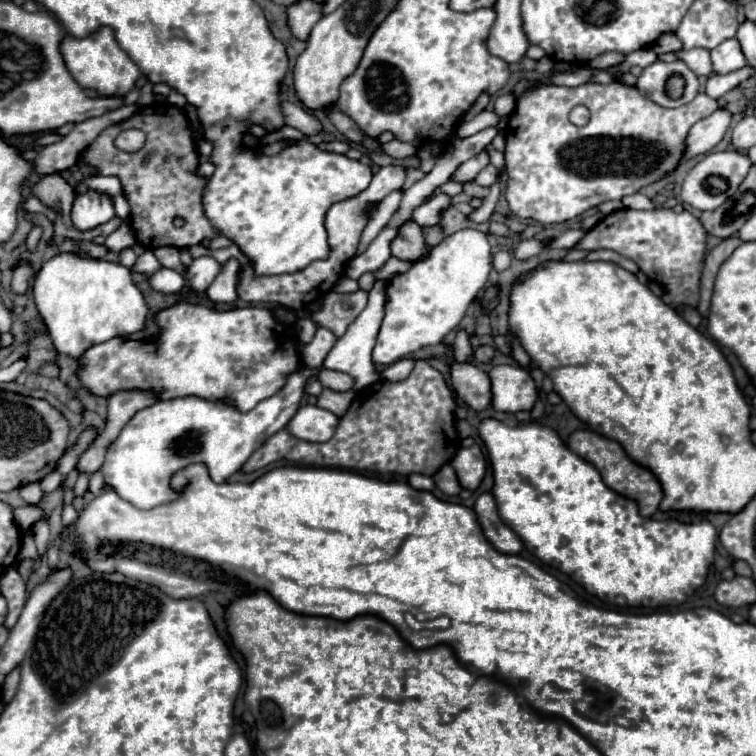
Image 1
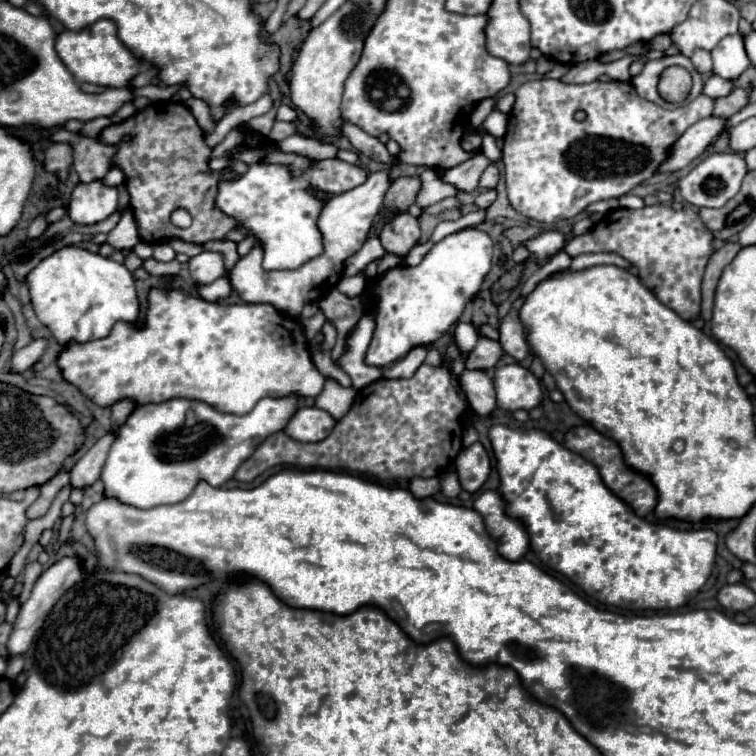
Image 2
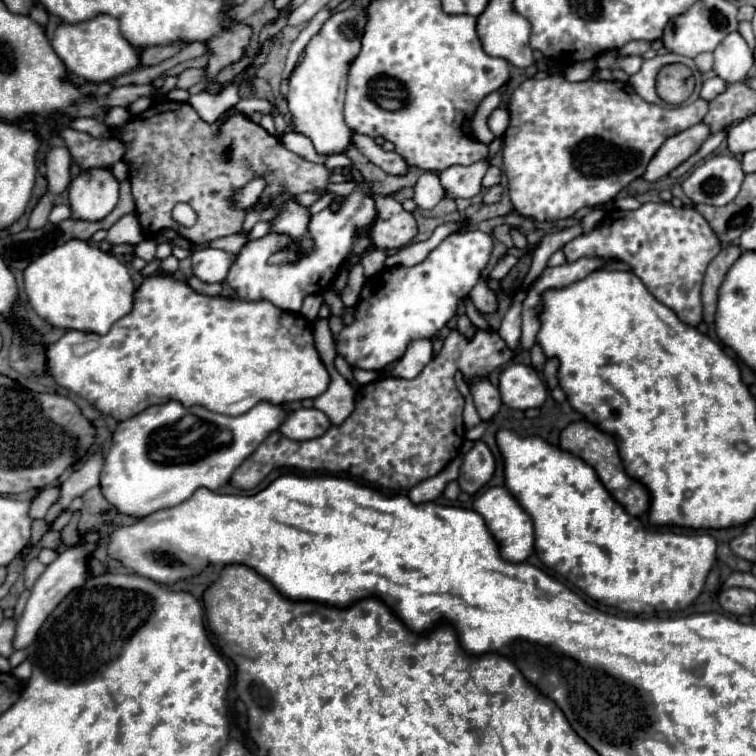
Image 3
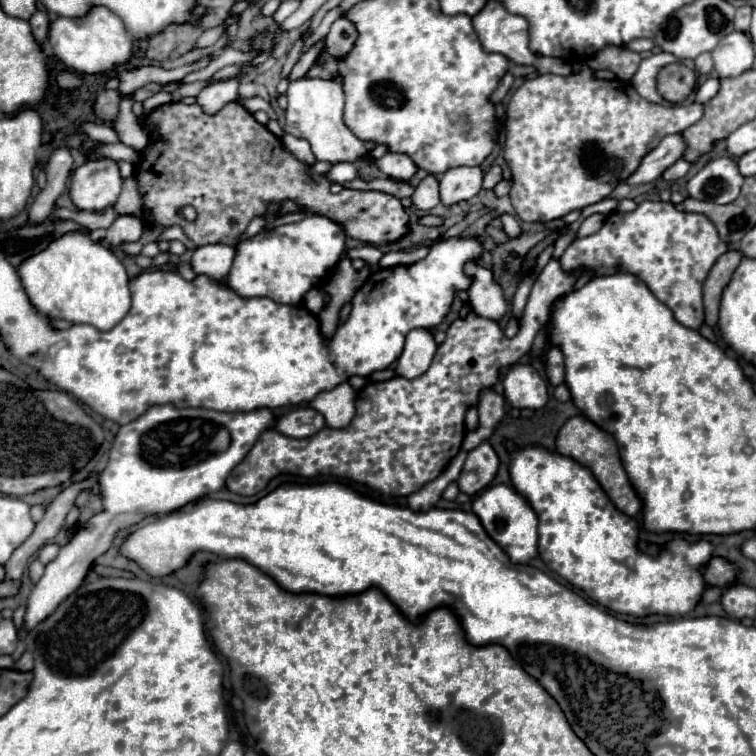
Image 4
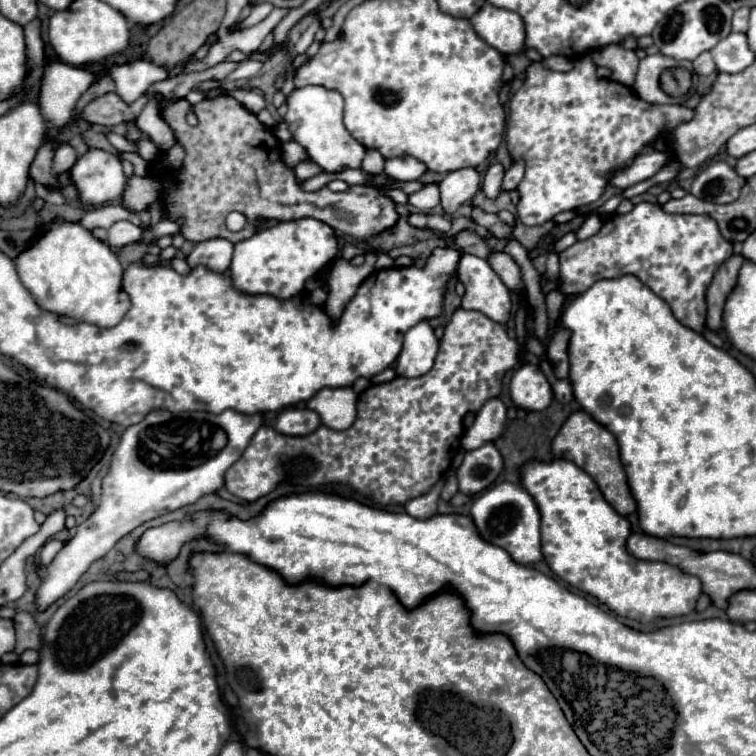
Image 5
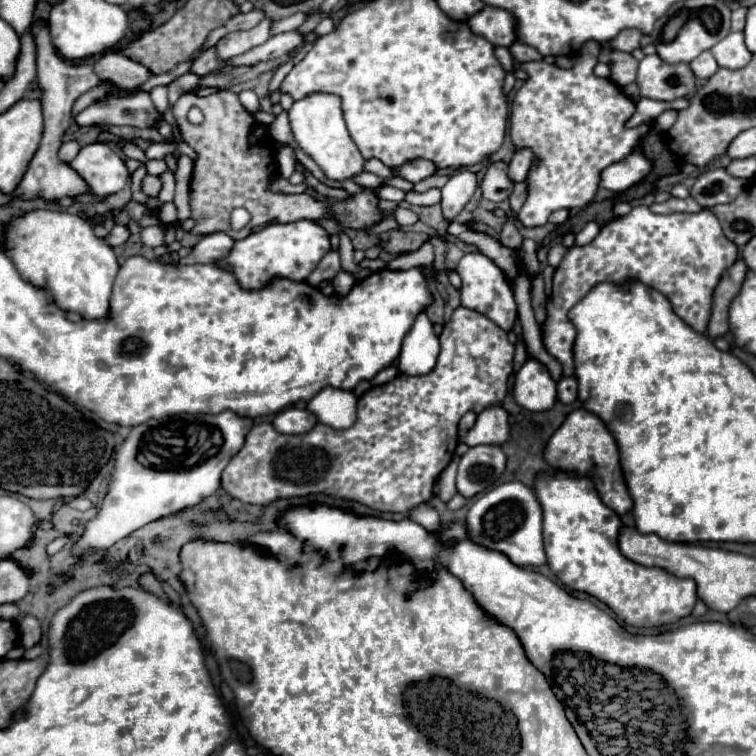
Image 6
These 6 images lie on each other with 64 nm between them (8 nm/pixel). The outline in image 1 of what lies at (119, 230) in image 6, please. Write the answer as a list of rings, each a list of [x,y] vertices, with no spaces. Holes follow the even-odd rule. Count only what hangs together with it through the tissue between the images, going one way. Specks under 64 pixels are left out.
[[[124,220],[124,224],[106,238],[104,246],[106,246],[108,250],[112,250],[112,252],[120,252],[120,250],[124,250],[124,248],[130,248],[134,242],[136,242],[136,240],[134,240],[134,236],[132,236],[130,224],[128,224],[128,220]]]

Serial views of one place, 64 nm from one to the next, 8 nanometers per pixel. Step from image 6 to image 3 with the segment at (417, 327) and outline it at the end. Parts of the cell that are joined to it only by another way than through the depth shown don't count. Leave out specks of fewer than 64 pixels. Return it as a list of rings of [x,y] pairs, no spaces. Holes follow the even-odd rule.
[[[414,340],[404,356],[394,364],[388,376],[398,378],[416,378],[420,370],[432,360],[432,340]]]

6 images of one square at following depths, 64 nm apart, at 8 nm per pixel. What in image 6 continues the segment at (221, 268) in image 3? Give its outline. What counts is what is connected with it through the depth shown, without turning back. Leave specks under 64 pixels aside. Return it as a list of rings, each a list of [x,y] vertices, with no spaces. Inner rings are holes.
[[[216,232],[210,236],[202,236],[202,240],[192,248],[188,256],[181,258],[179,263],[185,265],[191,264],[214,264],[230,254],[234,246],[234,240],[226,236],[224,232]]]

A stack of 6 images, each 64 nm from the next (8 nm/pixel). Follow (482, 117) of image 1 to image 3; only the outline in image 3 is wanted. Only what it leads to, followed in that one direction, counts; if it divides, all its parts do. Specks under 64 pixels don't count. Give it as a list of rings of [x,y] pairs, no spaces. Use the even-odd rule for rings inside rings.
[[[503,108],[495,109],[489,116],[487,125],[495,137],[502,137],[509,126],[508,111]]]

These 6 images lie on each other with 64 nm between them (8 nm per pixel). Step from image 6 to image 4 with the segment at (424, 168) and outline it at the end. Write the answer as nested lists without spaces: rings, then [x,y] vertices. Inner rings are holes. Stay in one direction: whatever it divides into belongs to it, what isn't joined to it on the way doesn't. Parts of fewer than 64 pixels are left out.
[[[388,152],[382,158],[374,160],[374,164],[390,178],[396,180],[408,180],[414,176],[414,172],[418,170],[416,164],[412,164],[412,160],[404,154],[396,154],[396,152]]]

